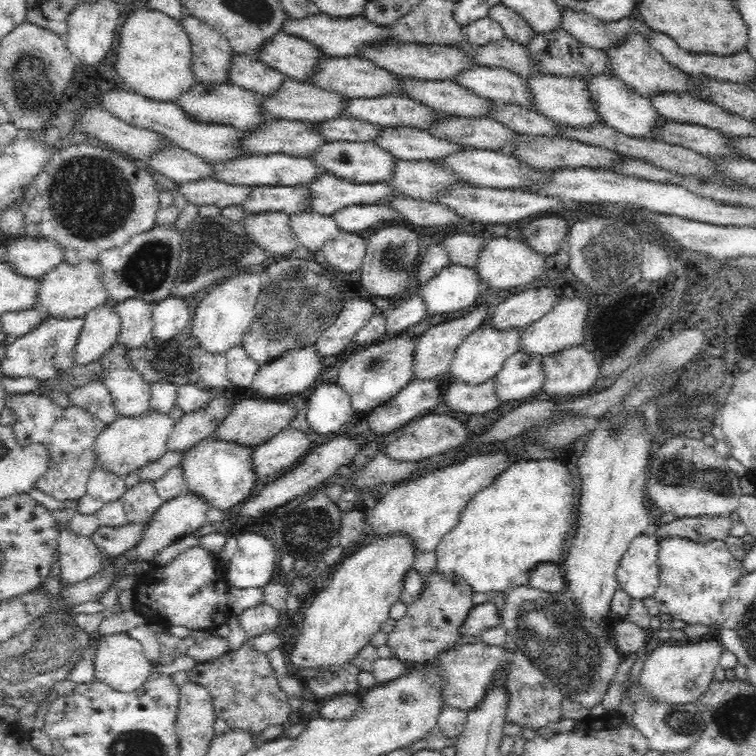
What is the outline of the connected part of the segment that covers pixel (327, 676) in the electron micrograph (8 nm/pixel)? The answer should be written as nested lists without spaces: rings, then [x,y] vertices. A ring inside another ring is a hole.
[[[352,663],[341,664],[339,669],[324,669],[309,680],[307,686],[316,698],[326,699],[332,695],[353,694],[358,685],[360,668]]]

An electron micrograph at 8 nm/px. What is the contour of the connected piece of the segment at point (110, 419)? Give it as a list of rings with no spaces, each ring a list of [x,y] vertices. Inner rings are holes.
[[[94,380],[82,388],[74,388],[68,397],[73,406],[94,415],[105,426],[112,425],[120,416],[114,406],[114,397],[103,381]]]

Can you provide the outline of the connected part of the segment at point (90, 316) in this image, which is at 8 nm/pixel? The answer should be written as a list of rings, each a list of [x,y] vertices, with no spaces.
[[[104,305],[88,312],[76,342],[75,364],[100,359],[114,344],[120,332],[120,315],[114,306]]]

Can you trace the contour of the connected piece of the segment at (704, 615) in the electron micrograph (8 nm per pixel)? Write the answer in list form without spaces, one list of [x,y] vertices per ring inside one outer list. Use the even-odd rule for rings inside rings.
[[[672,536],[660,540],[658,552],[659,586],[654,600],[675,625],[699,624],[719,629],[729,616],[730,592],[744,576],[742,562],[730,555],[724,540],[694,541]]]

